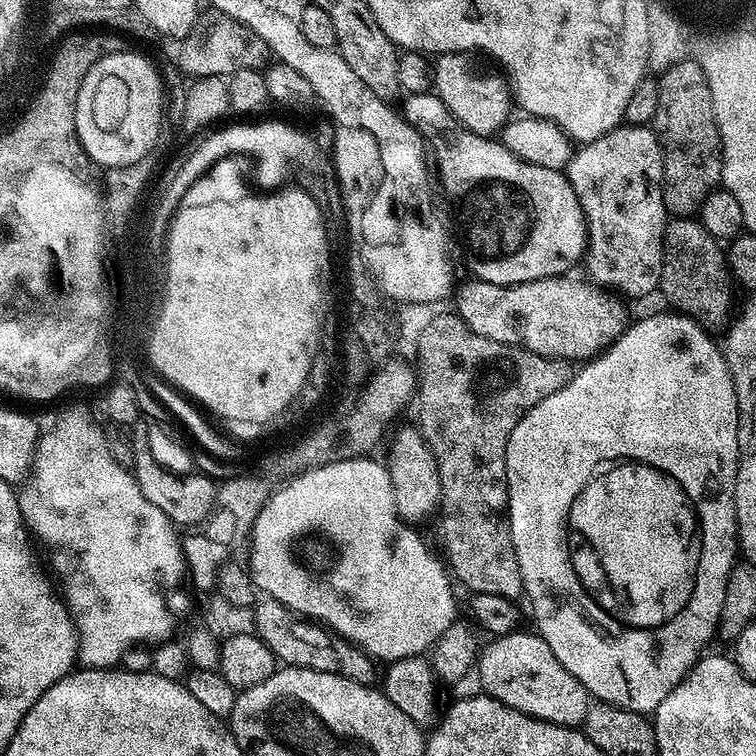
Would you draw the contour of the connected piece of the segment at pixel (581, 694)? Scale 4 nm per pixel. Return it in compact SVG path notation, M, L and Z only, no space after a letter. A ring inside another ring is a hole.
M527 630L511 632L509 636L497 636L489 639L488 645L481 647L478 652L478 673L480 672L480 684L487 695L502 702L507 708L518 710L527 716L533 716L535 720L545 720L558 726L567 728L580 728L583 725L590 707L588 691L574 678L564 667L558 658L554 658L554 650L546 646L546 642L539 634L533 634Z

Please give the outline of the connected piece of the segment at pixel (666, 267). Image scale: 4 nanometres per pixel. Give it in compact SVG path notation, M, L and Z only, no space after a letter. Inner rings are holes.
M669 219L664 231L664 261L659 295L664 295L676 307L673 309L679 315L689 316L701 326L709 326L720 324L724 319L727 321L733 315L732 288L734 281L728 270L726 252L721 241L706 231L699 219Z

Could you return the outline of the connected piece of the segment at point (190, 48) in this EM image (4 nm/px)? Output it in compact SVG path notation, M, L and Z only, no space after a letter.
M215 10L201 11L196 19L194 30L182 41L179 41L180 68L188 78L197 76L223 76L225 78L243 68L263 69L269 63L270 53L266 42L254 34L240 20L230 18Z

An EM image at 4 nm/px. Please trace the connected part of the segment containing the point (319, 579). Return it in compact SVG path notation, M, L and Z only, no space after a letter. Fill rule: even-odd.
M368 463L333 465L321 469L320 472L304 476L303 480L292 484L292 487L285 489L275 499L268 498L262 506L258 518L252 524L250 533L252 553L249 554L248 560L246 559L246 567L252 574L252 582L256 585L257 593L282 602L282 606L289 608L293 614L319 622L323 627L335 632L337 636L351 640L357 648L367 652L377 662L391 662L427 653L442 634L442 630L446 630L446 626L450 626L457 619L456 600L452 597L453 581L450 579L449 569L442 563L439 555L436 557L434 553L428 552L423 540L415 533L416 530L396 515L394 494L388 491L388 486L391 484L389 476L374 464Z

